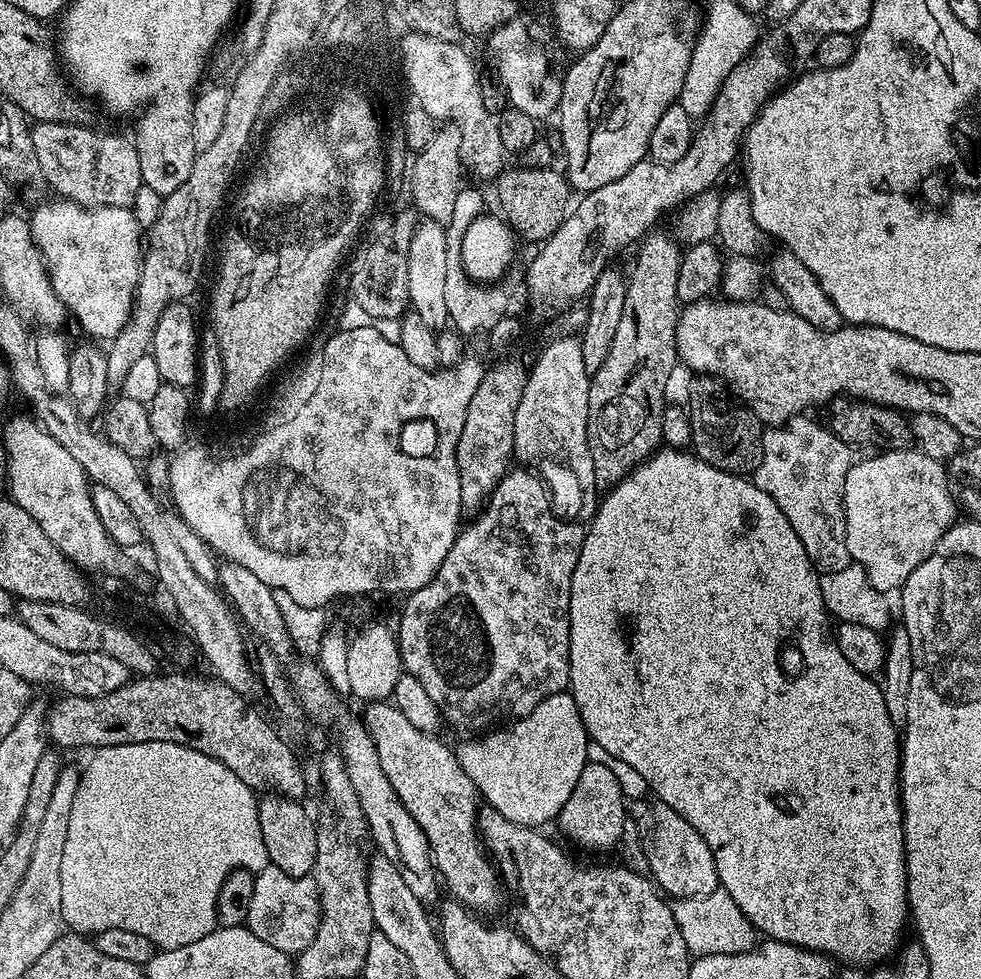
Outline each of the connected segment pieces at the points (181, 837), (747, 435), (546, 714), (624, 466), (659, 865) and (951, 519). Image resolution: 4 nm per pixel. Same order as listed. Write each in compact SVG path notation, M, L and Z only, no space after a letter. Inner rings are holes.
M138 742L137 744L119 744L109 748L98 748L91 753L92 761L88 764L88 776L81 779L77 790L73 812L70 814L69 830L66 835L65 853L62 854L61 882L62 902L64 904L65 921L76 924L96 924L95 926L115 926L122 930L130 930L134 934L142 934L152 943L153 949L177 948L190 946L198 942L198 938L206 938L218 927L216 903L222 888L223 880L236 869L244 869L250 873L261 872L269 867L266 842L262 842L262 830L258 826L258 803L253 789L249 788L242 778L238 778L223 764L185 744L175 742Z
M696 374L688 384L686 411L692 424L691 447L705 464L735 476L751 477L762 462L766 426L753 412L734 399L724 381L717 376Z
M568 690L538 702L530 714L521 720L513 719L507 726L481 735L481 740L466 741L455 749L456 757L487 807L510 822L544 826L540 824L559 817L578 782L578 774L589 763L588 730Z
M658 231L648 232L635 249L636 261L626 276L626 303L622 305L622 318L618 318L618 331L602 366L588 381L588 445L594 458L596 488L600 490L619 484L661 447L664 438L664 399L672 371L678 368L676 296L682 248L671 235Z
M660 801L652 802L644 816L640 820L640 840L646 862L650 868L649 875L663 893L673 899L697 898L697 896L713 895L718 884L717 870L714 866L713 854L690 822L684 816L678 814L672 807Z
M912 446L895 450L884 450L881 453L881 456L872 456L869 460L862 461L861 464L860 461L853 463L851 470L846 474L844 517L846 518L846 546L848 547L849 554L852 556L853 561L864 569L864 572L868 576L868 583L872 585L873 589L877 593L884 594L883 592L895 593L906 582L906 578L910 578L910 574L914 574L916 567L936 549L936 544L942 538L942 534L946 534L948 527L956 523L958 513L956 513L956 500L952 497L951 490L948 489L950 476L941 461L922 454Z

